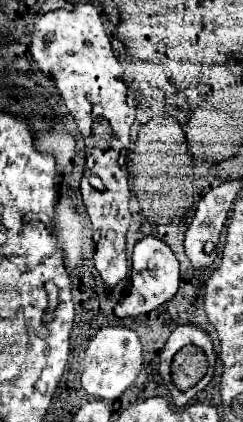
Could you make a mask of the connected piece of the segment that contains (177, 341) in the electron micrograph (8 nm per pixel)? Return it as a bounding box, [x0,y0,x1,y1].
[158,324,212,390]

